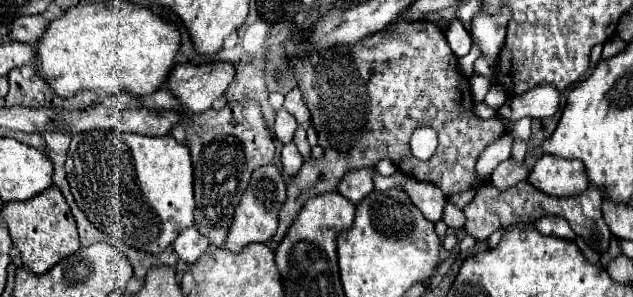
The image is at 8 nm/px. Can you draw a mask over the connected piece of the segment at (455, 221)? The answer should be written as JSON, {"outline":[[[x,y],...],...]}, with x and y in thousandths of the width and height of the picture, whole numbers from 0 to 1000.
{"outline":[[[706,680],[703,707],[700,707],[700,747],[703,747],[709,768],[725,774],[725,768],[735,761],[735,727],[731,727],[731,714],[728,714],[725,700],[719,700],[716,687]]]}

